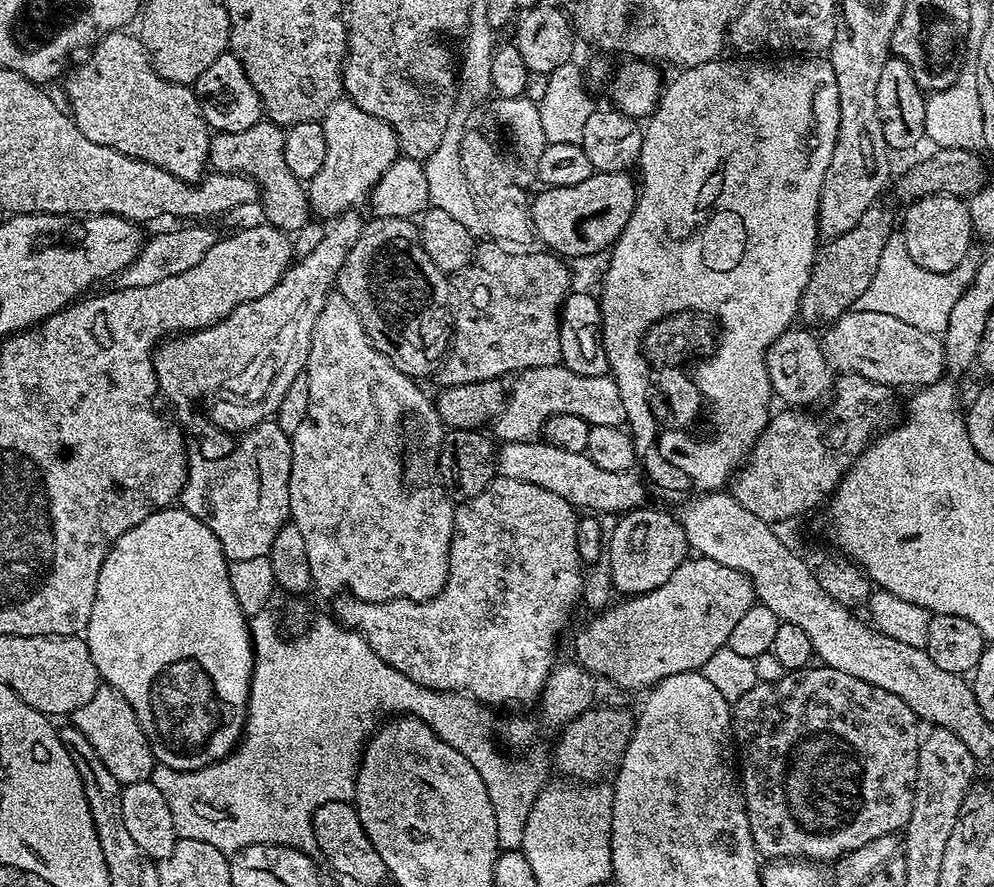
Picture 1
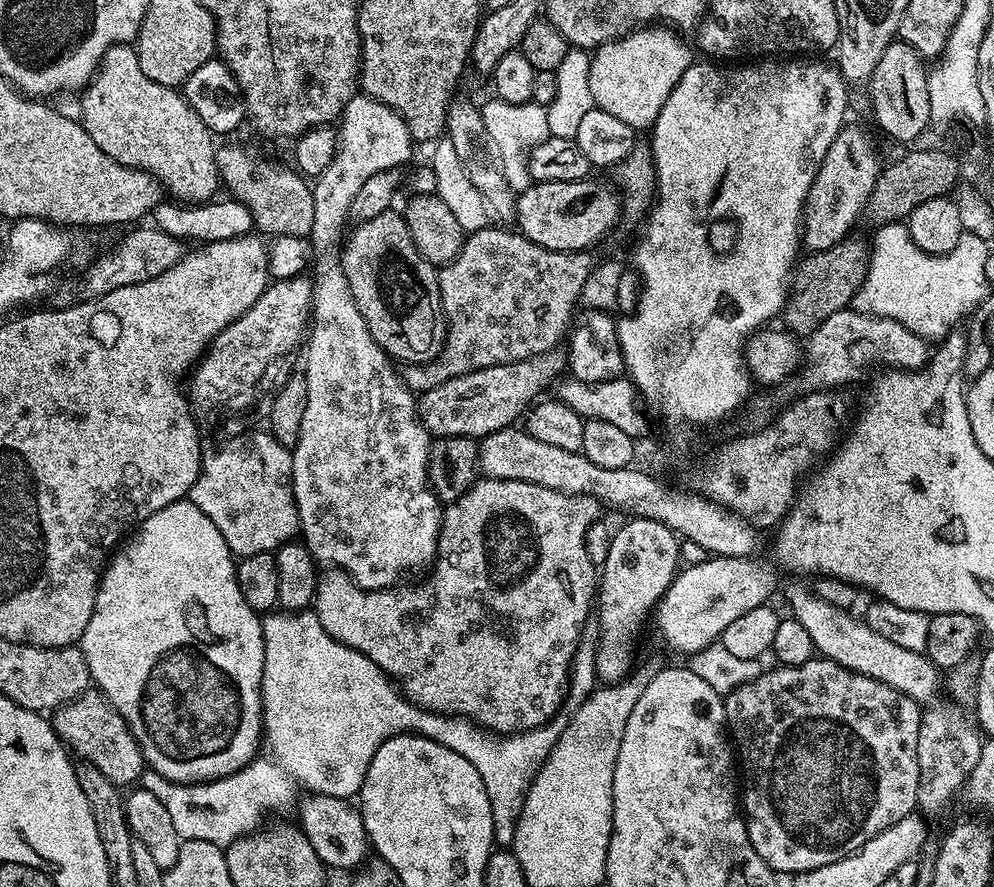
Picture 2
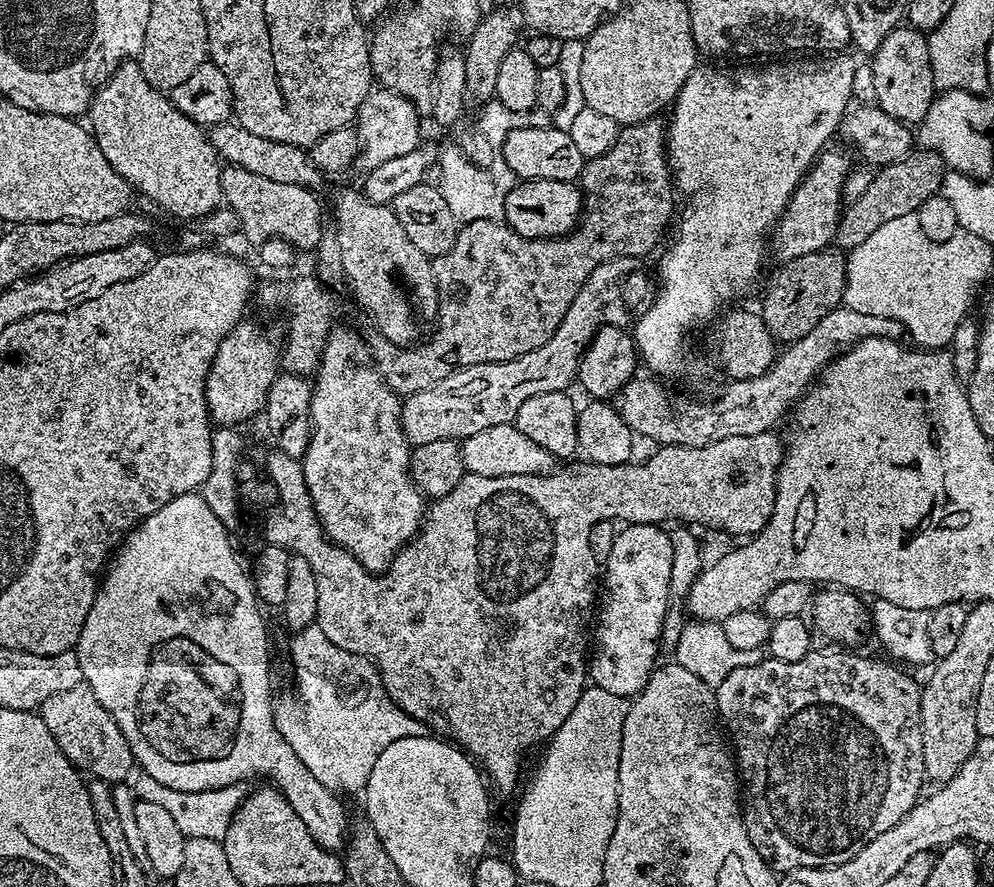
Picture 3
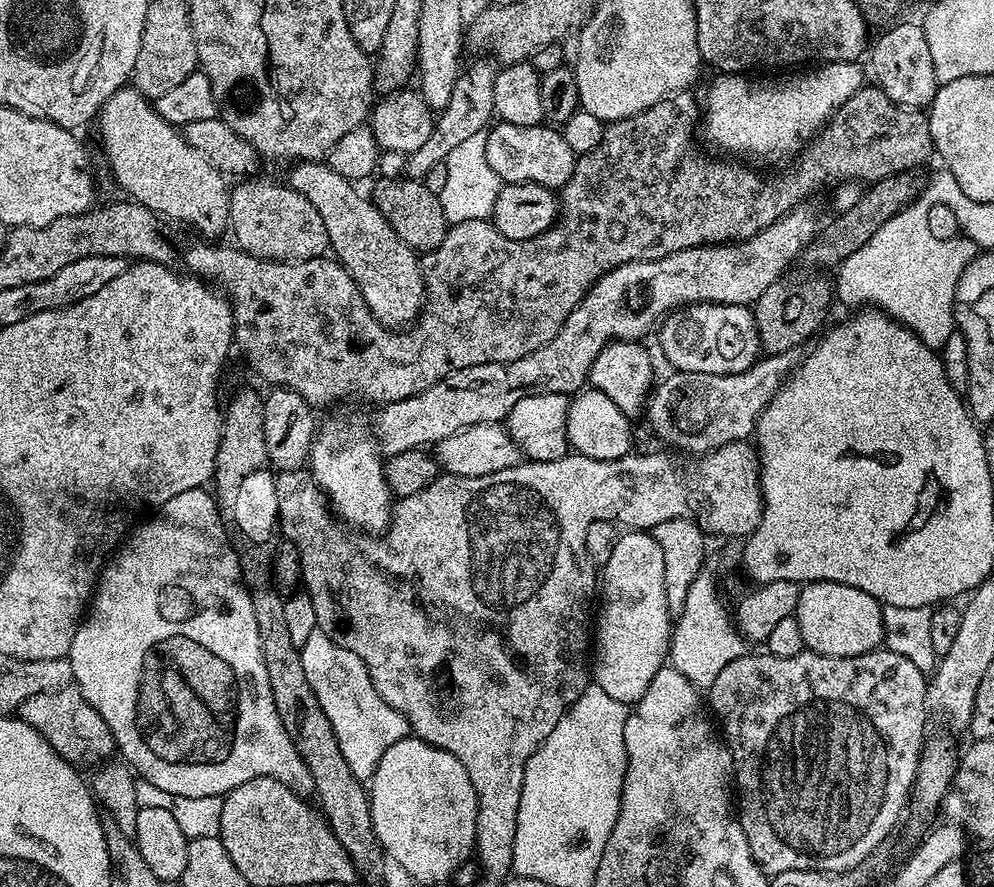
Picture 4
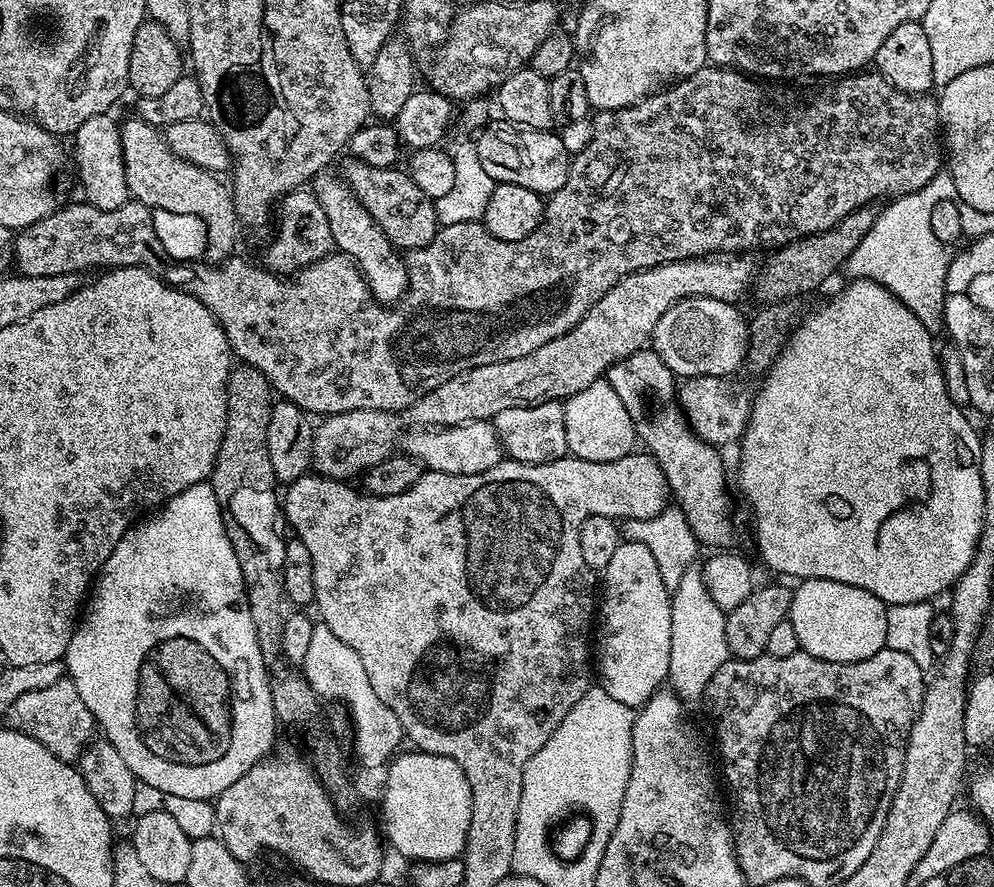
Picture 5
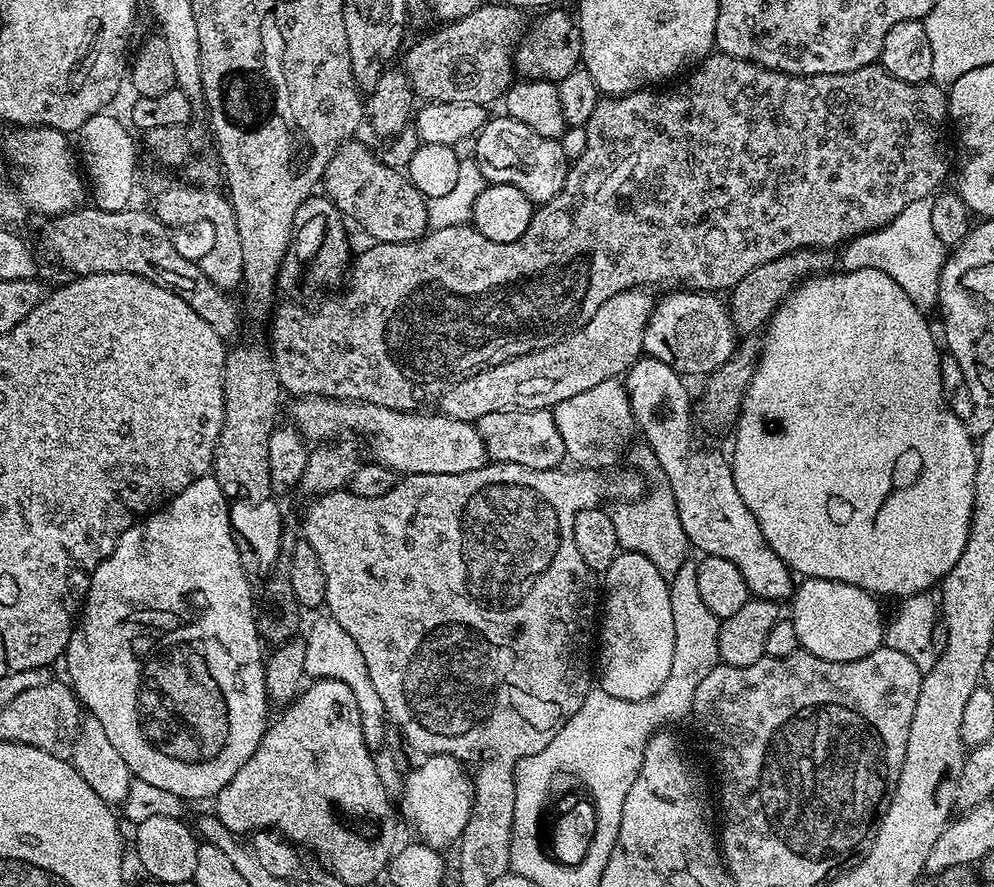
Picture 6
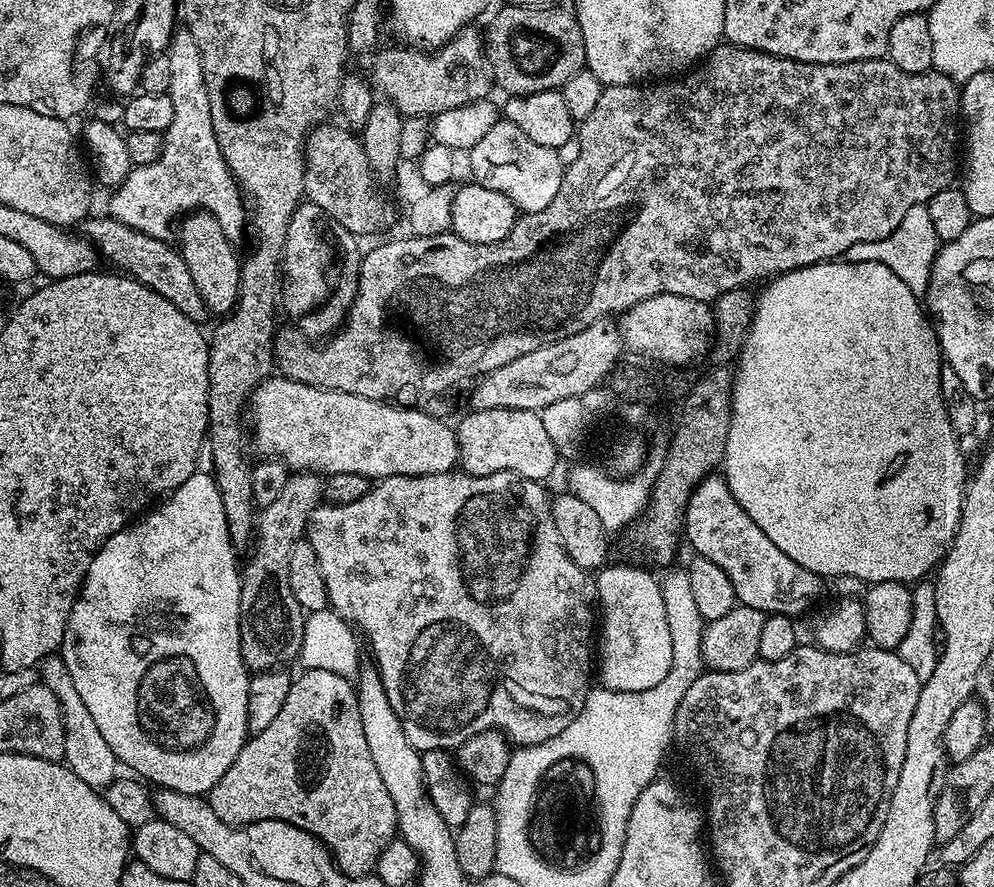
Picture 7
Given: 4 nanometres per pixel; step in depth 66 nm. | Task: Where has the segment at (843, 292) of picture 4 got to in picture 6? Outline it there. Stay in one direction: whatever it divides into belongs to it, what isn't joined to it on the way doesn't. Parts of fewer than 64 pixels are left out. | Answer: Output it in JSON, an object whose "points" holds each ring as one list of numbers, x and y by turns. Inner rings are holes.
{"points":[[931,199,910,202,910,206,906,206,901,219,891,220,884,228,877,228,874,232,865,232,863,236,853,236,847,244,843,245,841,252,844,253,838,256,839,267,846,272,863,268,882,270,882,274,890,274,890,278,894,278,894,282,898,282,898,286,902,286,902,290,906,290,906,294,910,298,910,302,914,302,914,306,918,306,922,310,935,309,940,298,940,275,946,259,946,245,940,241,938,234,934,234,934,226,928,220,931,205]]}

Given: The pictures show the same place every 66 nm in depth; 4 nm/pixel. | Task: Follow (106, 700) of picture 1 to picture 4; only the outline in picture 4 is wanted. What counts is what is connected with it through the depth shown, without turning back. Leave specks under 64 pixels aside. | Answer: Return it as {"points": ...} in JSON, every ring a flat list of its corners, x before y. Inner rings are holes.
{"points":[[75,686,59,688,53,692,43,692,34,694,34,698,26,698,18,710,19,719,26,721,54,750,63,760,69,760,72,764,83,766,92,764,99,766,109,759,108,755,116,752,116,743,110,734,110,726,102,722,102,714,86,702,86,698,80,689]]}

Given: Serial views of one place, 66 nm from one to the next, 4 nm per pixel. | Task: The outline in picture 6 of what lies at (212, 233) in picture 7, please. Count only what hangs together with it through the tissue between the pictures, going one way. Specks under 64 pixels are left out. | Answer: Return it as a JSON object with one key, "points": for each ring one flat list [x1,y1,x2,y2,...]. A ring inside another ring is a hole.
{"points":[[172,184,158,189,154,194,152,206,156,218,162,222,173,220,175,227,185,226,198,220,206,220,214,227,214,245,212,250,197,261,199,268,210,282,225,290,232,290,243,281,242,242,239,241,237,220,231,201,220,191,212,190,198,184]]}

